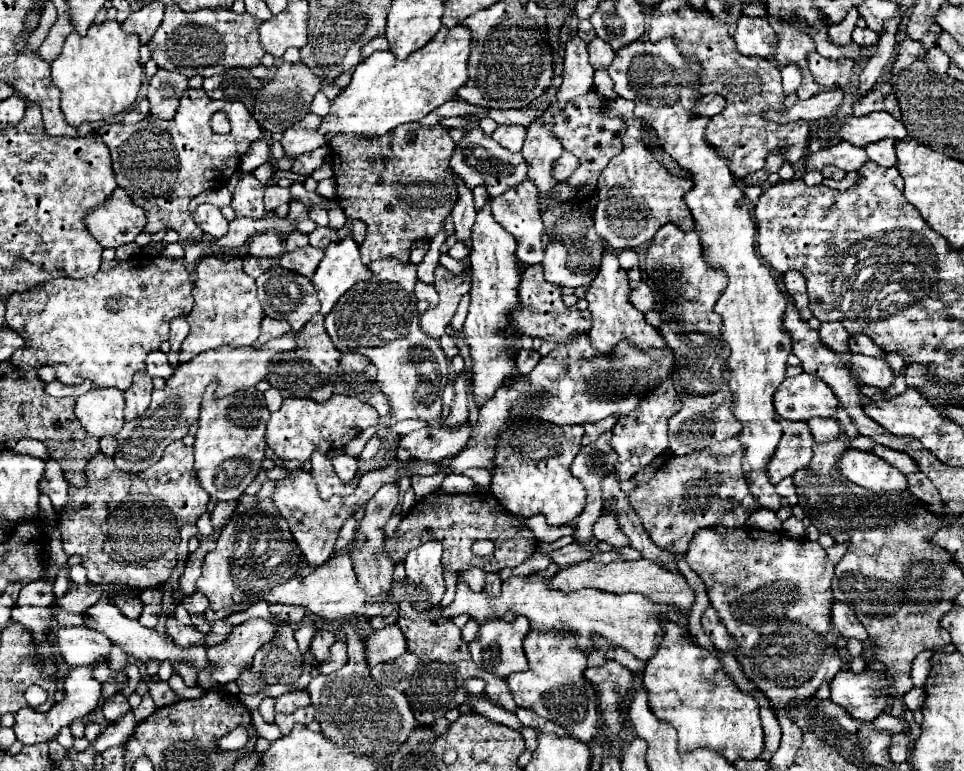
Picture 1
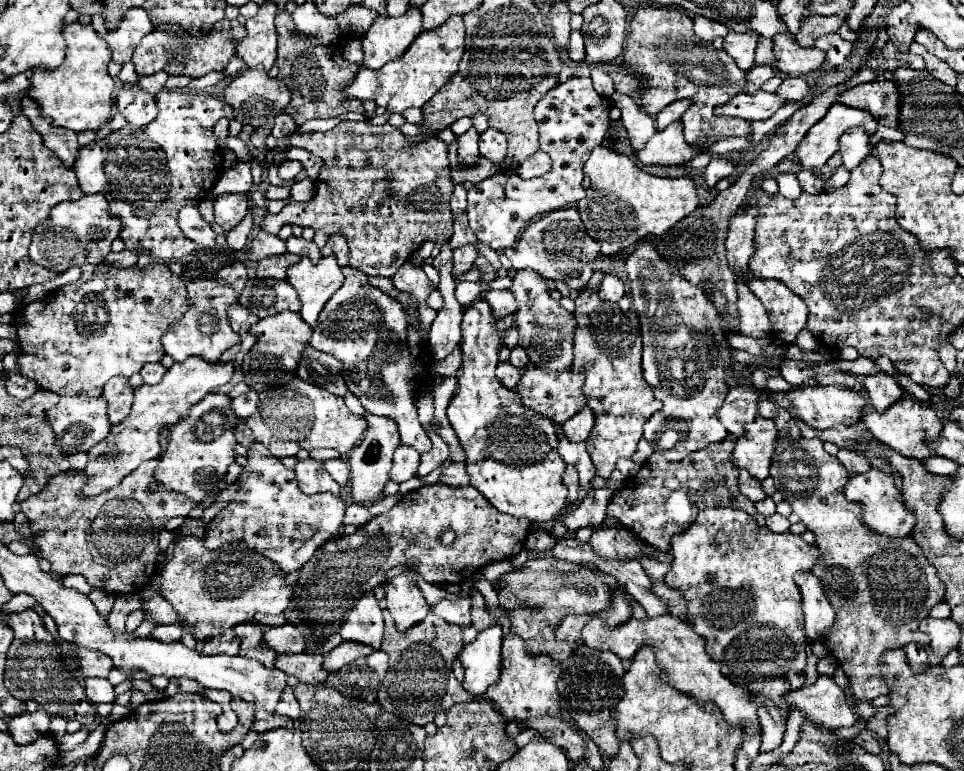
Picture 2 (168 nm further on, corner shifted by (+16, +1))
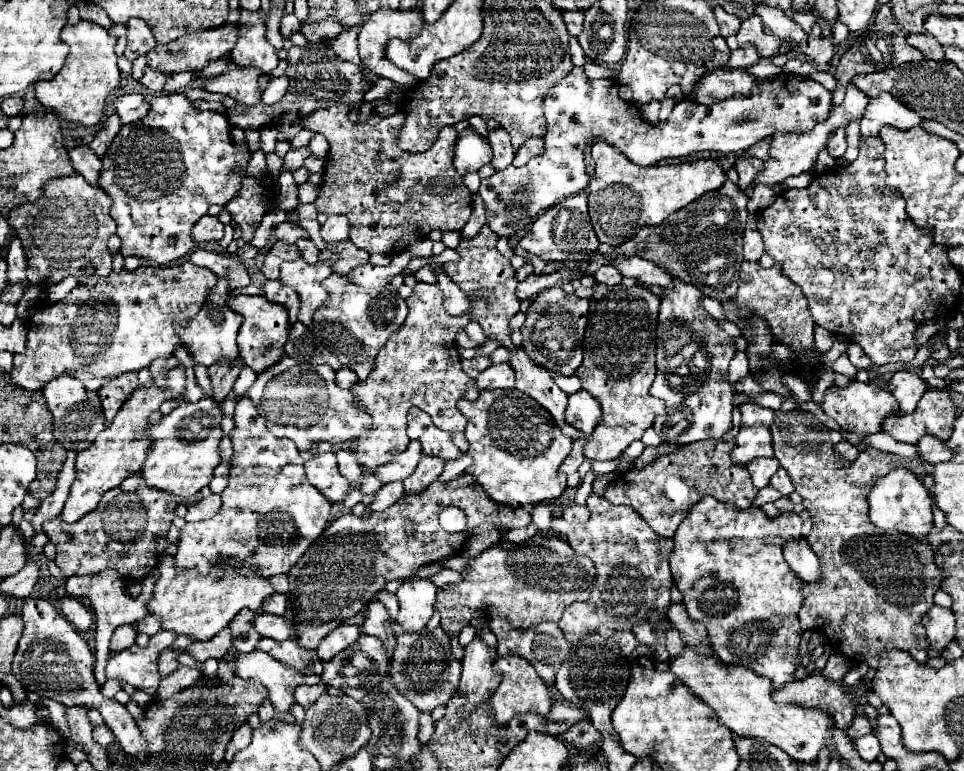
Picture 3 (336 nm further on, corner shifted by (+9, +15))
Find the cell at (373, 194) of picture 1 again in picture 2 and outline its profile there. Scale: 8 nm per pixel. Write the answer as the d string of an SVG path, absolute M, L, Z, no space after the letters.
M342 121L340 125L336 125L326 133L294 135L292 145L298 147L298 141L304 141L304 149L308 149L310 153L318 155L324 161L322 171L316 179L316 193L306 203L294 203L294 211L292 203L288 203L278 215L266 213L262 217L264 231L278 235L278 231L290 223L300 227L322 229L326 235L344 233L350 247L348 265L364 271L366 275L376 275L376 277L394 277L396 271L402 267L402 263L408 261L408 257L424 241L430 239L434 243L444 243L444 239L450 239L452 235L450 193L454 189L454 183L450 179L448 145L438 137L408 145L406 135L392 125L372 127L366 121Z

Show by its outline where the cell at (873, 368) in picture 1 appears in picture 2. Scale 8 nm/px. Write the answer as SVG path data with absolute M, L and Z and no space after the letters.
M884 371L866 375L862 381L866 385L866 391L868 391L868 397L870 397L874 409L878 409L878 411L884 411L886 407L890 407L890 403L900 399L904 393L902 387L896 383L896 379Z

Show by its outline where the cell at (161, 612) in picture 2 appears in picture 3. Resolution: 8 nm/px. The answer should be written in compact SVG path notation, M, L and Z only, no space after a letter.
M107 569L103 573L95 573L91 577L71 577L65 583L67 595L71 597L79 597L85 595L91 601L93 613L95 613L95 621L97 621L97 635L95 635L95 679L103 685L107 681L105 677L105 665L109 661L109 641L113 631L119 625L127 625L127 623L135 623L143 617L147 617L147 597L151 597L151 589L153 589L155 577L147 577L143 583L143 591L139 597L127 597L123 593L123 577L119 573L115 573L113 569Z

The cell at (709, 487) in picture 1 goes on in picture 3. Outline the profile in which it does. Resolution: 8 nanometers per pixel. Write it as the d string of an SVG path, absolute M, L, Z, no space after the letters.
M697 441L685 445L671 455L659 457L643 469L627 471L607 487L603 497L611 505L633 507L661 537L673 537L675 529L687 513L687 507L691 507L695 501L699 501L699 497L705 495L711 495L723 503L731 503L737 509L749 509L757 495L757 489L753 487L747 469L731 463L731 449L733 441Z

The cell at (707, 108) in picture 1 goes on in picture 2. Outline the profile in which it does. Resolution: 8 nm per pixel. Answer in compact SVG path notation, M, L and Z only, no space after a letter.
M678 99L678 101L666 105L666 107L656 115L656 127L658 127L658 131L662 131L662 129L666 129L668 125L680 121L682 115L688 111L690 105L692 105L692 99Z

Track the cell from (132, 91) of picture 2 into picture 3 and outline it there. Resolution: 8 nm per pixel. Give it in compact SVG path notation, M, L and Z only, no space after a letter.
M143 95L115 97L113 105L115 105L115 113L121 117L121 123L123 125L137 123L139 119L143 119L147 115L147 109L149 109L149 105L145 103L145 97Z

